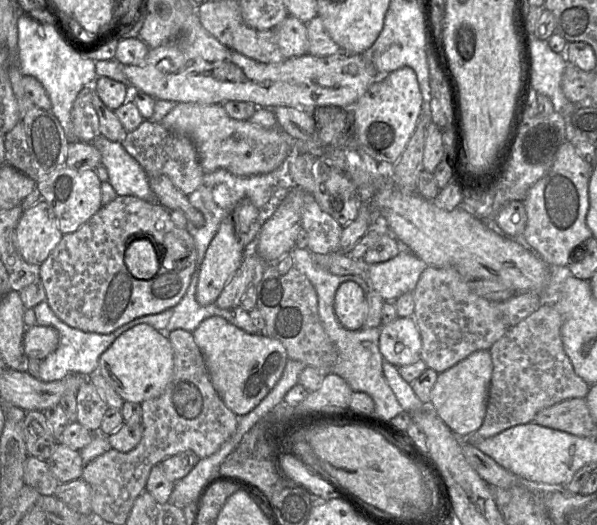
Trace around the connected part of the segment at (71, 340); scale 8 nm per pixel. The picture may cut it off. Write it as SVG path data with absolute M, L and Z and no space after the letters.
M47 300L37 304L34 308L37 324L40 326L50 326L55 328L59 333L59 344L55 351L50 353L46 358L41 360L37 379L44 382L60 380L68 374L82 374L90 376L98 371L99 358L101 354L125 331L138 324L149 324L154 329L166 332L166 327L172 316L173 309L165 310L158 314L150 314L136 318L109 334L99 334L93 332L84 332L80 329L73 328L60 320L52 311Z

